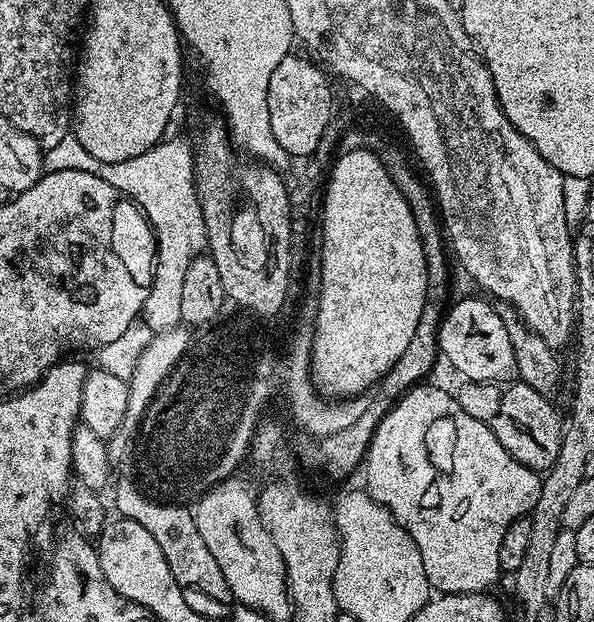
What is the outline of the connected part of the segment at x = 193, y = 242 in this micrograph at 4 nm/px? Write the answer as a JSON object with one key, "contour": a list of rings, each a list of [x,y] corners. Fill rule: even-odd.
{"contour":[[[68,134],[57,142],[57,146],[46,149],[43,154],[43,171],[81,170],[109,182],[111,188],[119,189],[122,195],[132,199],[143,209],[144,216],[151,221],[157,241],[155,277],[151,283],[151,293],[141,313],[152,333],[159,334],[171,330],[181,321],[181,290],[185,272],[189,270],[195,257],[209,244],[209,225],[202,220],[202,206],[195,192],[195,157],[186,139],[162,142],[128,160],[105,162],[93,158],[85,146],[81,146],[78,136]]]}

